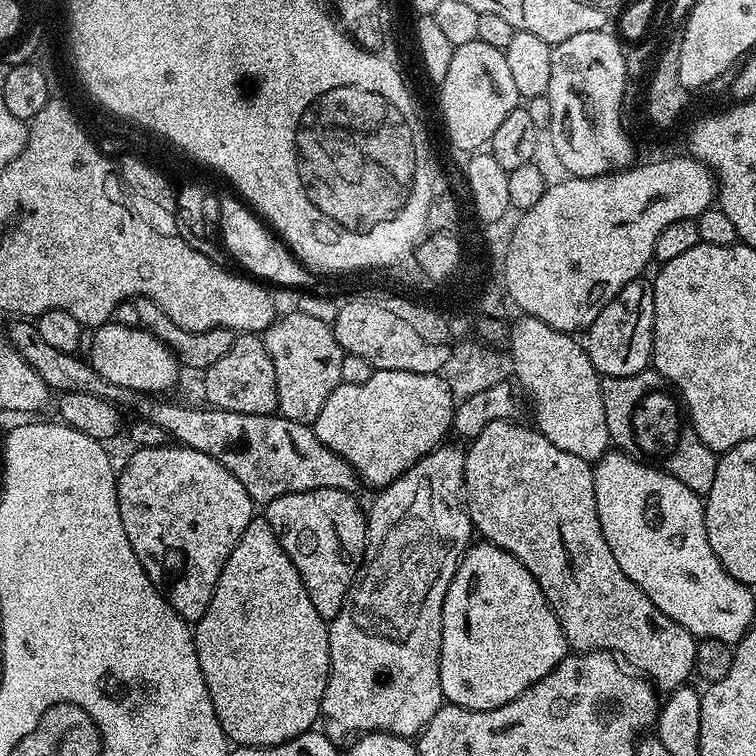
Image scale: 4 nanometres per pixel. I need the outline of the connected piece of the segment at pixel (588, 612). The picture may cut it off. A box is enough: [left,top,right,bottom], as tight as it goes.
[462,420,697,690]

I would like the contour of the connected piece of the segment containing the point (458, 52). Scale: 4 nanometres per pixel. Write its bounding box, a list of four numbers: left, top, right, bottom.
[438,39,521,153]

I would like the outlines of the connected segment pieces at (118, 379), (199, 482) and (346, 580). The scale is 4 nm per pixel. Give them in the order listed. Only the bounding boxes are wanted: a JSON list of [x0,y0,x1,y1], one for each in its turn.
[[90,323,182,394],[116,442,254,622],[263,488,368,621]]

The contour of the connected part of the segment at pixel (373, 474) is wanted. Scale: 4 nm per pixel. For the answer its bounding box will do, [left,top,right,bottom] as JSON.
[314,370,457,490]

